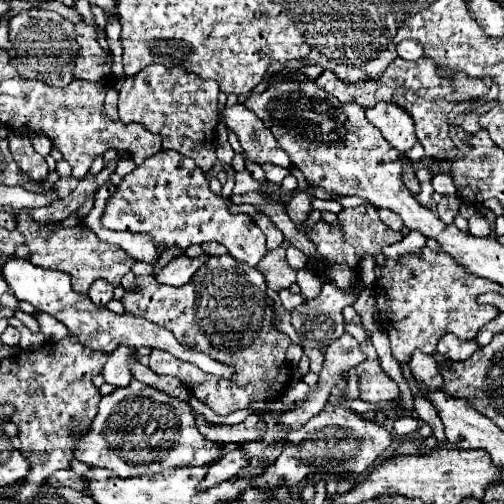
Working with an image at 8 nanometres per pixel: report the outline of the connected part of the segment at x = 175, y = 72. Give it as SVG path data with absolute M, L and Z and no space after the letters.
M149 65L125 79L119 87L119 119L123 123L137 121L151 133L163 137L163 149L175 149L191 157L205 173L215 163L215 127L217 127L217 95L215 81L199 81L185 69Z

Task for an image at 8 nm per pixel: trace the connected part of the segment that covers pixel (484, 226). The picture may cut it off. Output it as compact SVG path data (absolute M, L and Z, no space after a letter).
M475 213L473 217L469 217L469 233L475 235L475 237L483 237L485 239L485 237L489 237L491 227L479 213Z

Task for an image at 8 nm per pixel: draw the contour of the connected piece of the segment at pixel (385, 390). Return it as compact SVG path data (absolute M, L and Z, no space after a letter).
M365 345L367 359L357 367L359 375L359 397L369 403L389 401L399 397L397 383L381 369L377 353L371 345Z

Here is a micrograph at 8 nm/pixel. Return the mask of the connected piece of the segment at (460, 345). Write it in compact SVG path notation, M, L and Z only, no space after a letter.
M447 333L437 343L437 353L451 361L465 361L479 349L477 341L459 341L455 335Z

